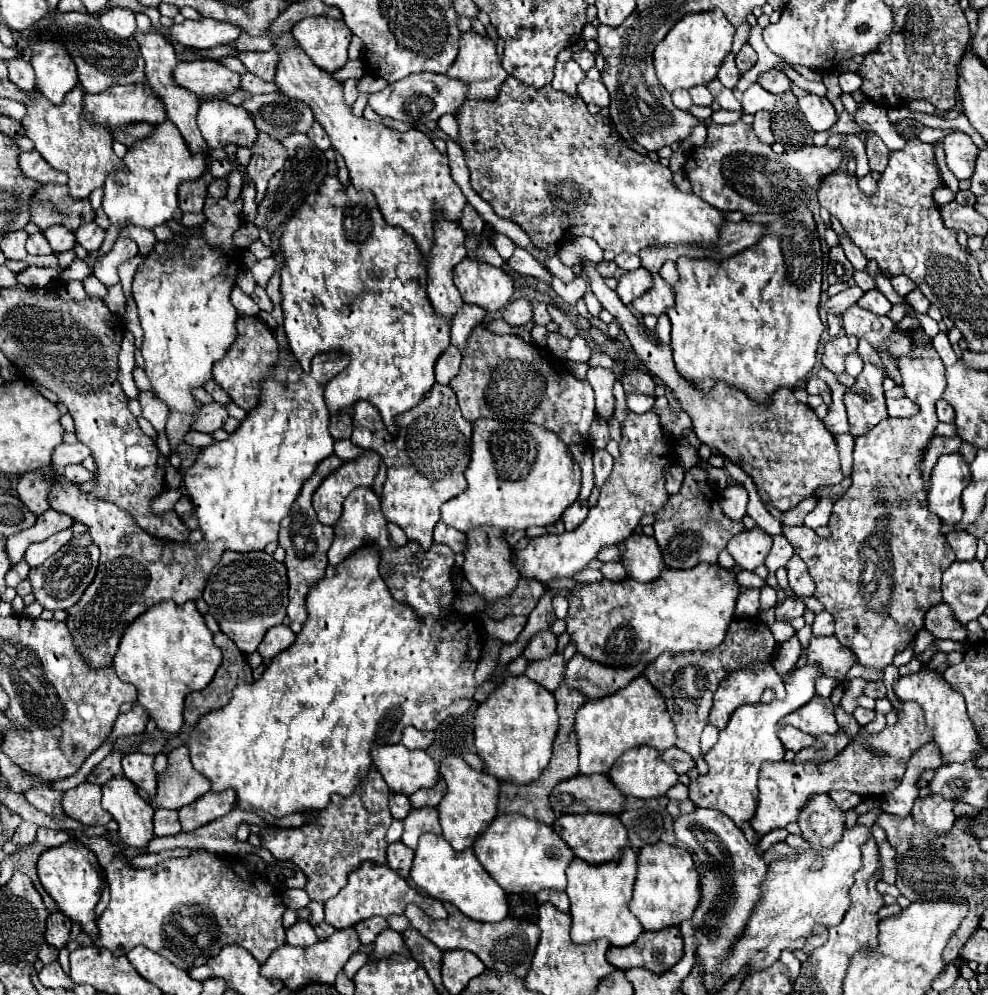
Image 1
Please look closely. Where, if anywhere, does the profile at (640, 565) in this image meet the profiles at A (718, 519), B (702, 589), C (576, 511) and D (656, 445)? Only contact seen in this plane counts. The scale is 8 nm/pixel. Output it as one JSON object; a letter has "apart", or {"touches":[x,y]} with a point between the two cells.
{"A":{"touches":[660,552]},"B":{"touches":[645,582]},"C":"apart","D":{"touches":[627,538]}}

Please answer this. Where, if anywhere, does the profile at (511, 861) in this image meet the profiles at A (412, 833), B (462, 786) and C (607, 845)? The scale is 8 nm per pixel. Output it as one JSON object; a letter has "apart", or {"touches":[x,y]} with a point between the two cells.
{"A":"apart","B":{"touches":[484,831]},"C":{"touches":[564,841]}}

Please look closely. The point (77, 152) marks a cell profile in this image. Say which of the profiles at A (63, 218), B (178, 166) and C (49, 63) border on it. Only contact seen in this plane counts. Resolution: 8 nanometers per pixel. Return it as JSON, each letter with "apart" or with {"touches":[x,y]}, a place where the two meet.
{"A":{"touches":[72,197]},"B":{"touches":[109,176]},"C":{"touches":[50,100]}}

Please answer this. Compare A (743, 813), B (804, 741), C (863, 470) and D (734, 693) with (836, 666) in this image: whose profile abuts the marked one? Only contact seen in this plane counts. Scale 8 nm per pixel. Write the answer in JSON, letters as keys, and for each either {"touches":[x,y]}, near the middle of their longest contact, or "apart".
{"A":{"touches":[819,666]},"B":"apart","C":{"touches":[846,646]},"D":"apart"}

